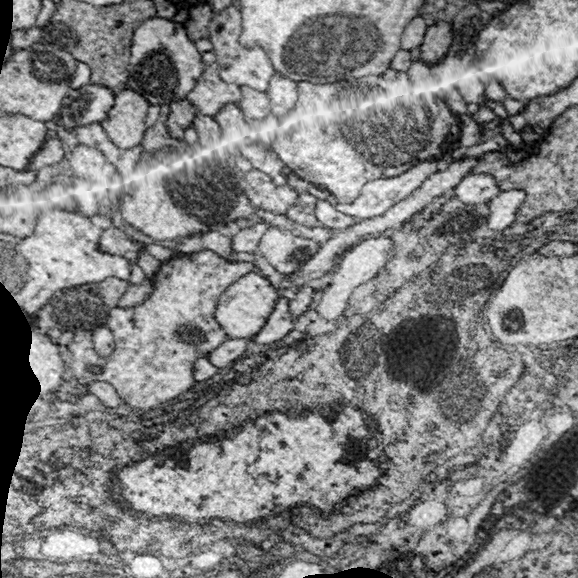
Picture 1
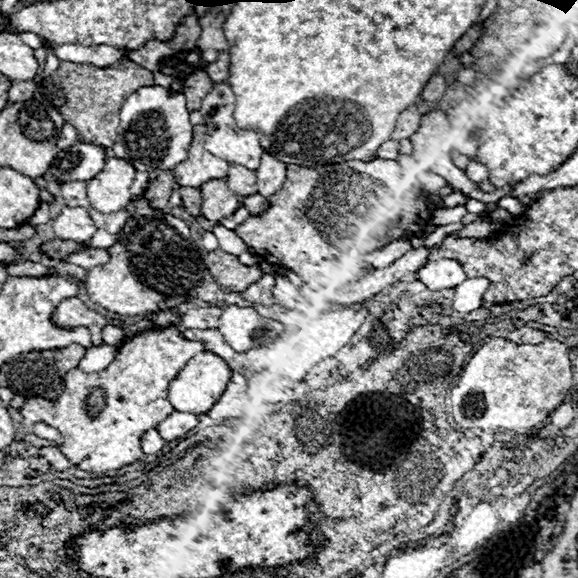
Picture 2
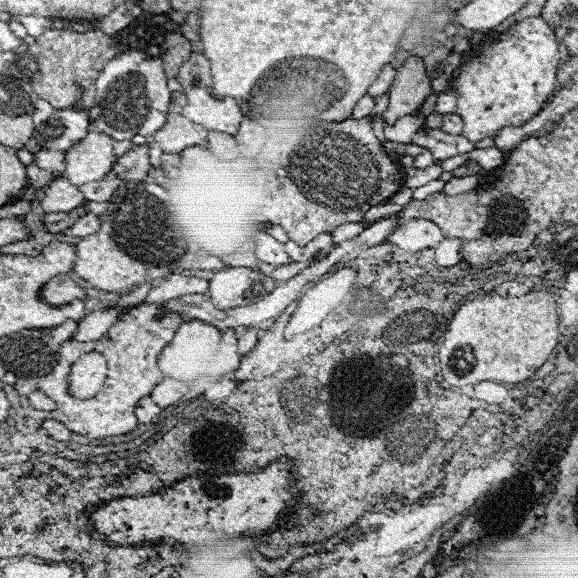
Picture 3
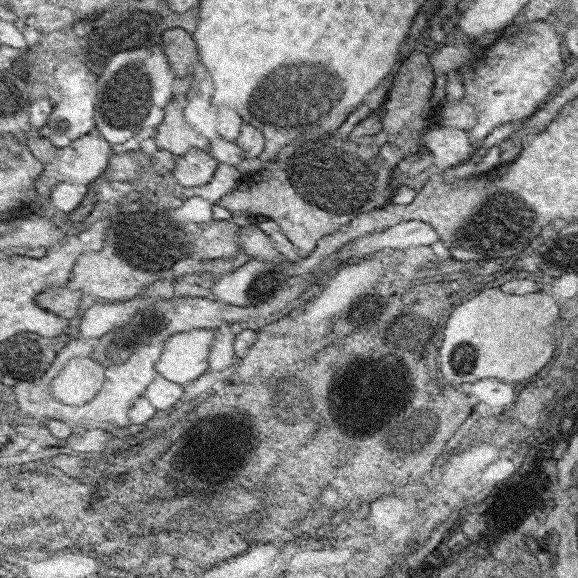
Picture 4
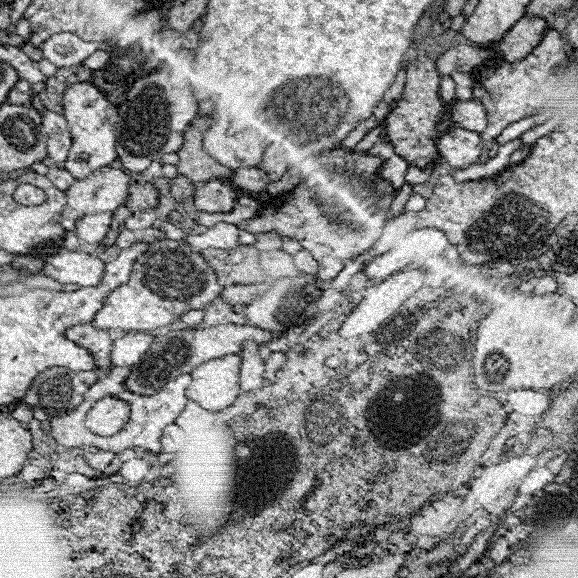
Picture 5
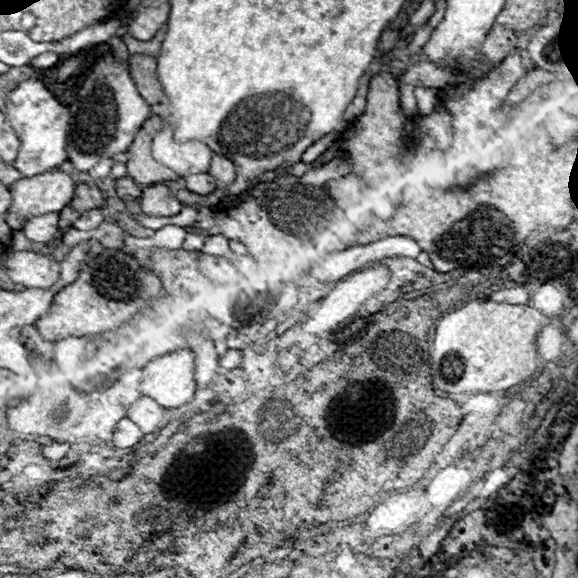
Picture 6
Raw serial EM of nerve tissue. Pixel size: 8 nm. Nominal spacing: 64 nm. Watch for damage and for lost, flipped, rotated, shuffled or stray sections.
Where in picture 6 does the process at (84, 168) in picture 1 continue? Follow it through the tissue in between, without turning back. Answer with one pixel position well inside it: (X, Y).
(46, 229)

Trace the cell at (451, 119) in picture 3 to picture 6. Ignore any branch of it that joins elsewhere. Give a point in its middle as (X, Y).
(440, 123)

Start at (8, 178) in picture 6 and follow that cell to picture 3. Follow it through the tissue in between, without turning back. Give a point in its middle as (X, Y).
(53, 161)

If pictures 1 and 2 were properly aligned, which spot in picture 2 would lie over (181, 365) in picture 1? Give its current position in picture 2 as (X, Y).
(132, 435)

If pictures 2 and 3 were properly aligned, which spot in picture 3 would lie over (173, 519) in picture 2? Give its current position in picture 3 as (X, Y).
(173, 483)

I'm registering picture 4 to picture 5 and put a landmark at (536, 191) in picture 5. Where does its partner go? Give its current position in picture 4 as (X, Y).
(524, 192)

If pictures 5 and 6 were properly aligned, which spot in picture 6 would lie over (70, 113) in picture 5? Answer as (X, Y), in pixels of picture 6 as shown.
(19, 112)

